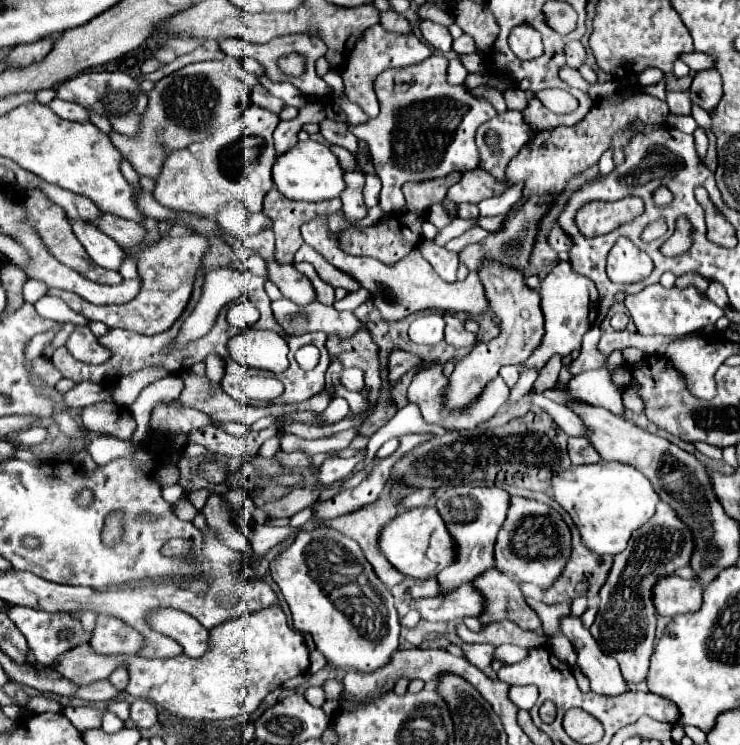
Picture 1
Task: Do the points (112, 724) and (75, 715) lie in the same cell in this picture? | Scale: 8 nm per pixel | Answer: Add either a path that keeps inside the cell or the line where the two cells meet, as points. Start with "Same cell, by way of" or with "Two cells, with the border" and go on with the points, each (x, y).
Two cells, with the border (101, 728), (101, 725), (103, 723), (104, 711)

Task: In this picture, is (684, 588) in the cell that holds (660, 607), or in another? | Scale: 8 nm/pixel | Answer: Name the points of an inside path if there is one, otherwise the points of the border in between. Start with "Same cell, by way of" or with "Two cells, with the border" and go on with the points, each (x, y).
Same cell, by way of (672, 606)

